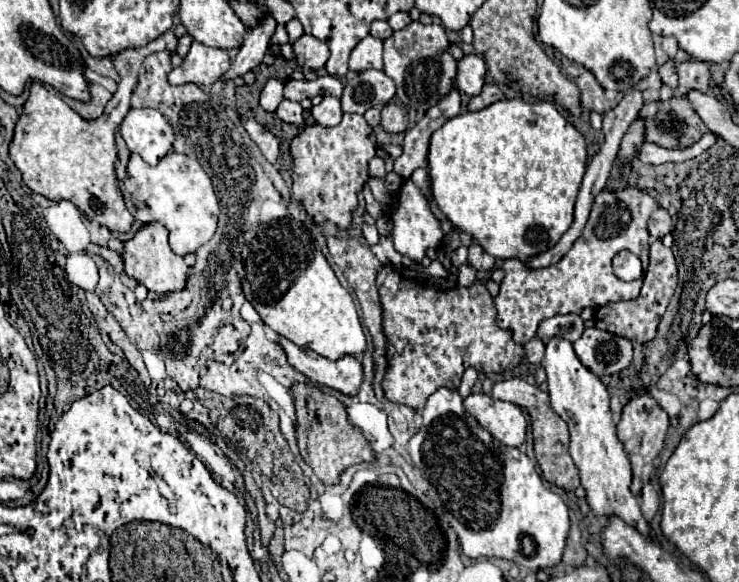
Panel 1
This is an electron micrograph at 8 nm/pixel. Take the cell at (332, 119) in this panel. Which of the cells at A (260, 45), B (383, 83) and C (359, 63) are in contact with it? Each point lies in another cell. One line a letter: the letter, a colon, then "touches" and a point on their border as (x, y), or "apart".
A: apart
B: touches (340, 107)
C: apart

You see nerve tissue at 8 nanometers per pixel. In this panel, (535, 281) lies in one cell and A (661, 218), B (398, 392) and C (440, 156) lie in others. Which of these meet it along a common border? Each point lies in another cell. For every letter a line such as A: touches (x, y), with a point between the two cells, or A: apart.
A: touches (648, 221)
B: touches (503, 328)
C: touches (516, 258)

